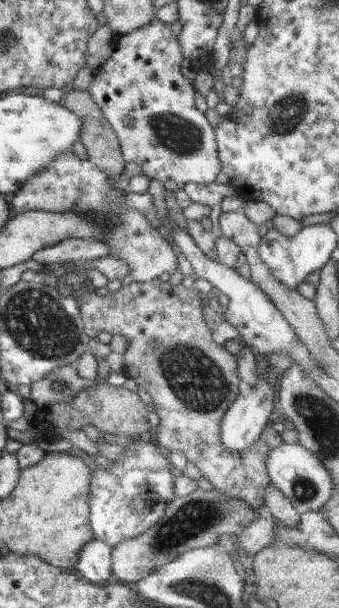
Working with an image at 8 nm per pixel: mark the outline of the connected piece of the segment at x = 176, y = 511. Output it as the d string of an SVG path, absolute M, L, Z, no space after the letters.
M197 487L190 495L175 497L165 509L164 517L160 517L146 532L132 536L111 547L111 574L113 579L130 585L137 579L145 578L148 573L160 565L167 564L184 551L218 545L218 535L236 537L240 531L250 525L250 521L260 517L258 509L252 509L241 499L229 497L215 488L207 491Z

